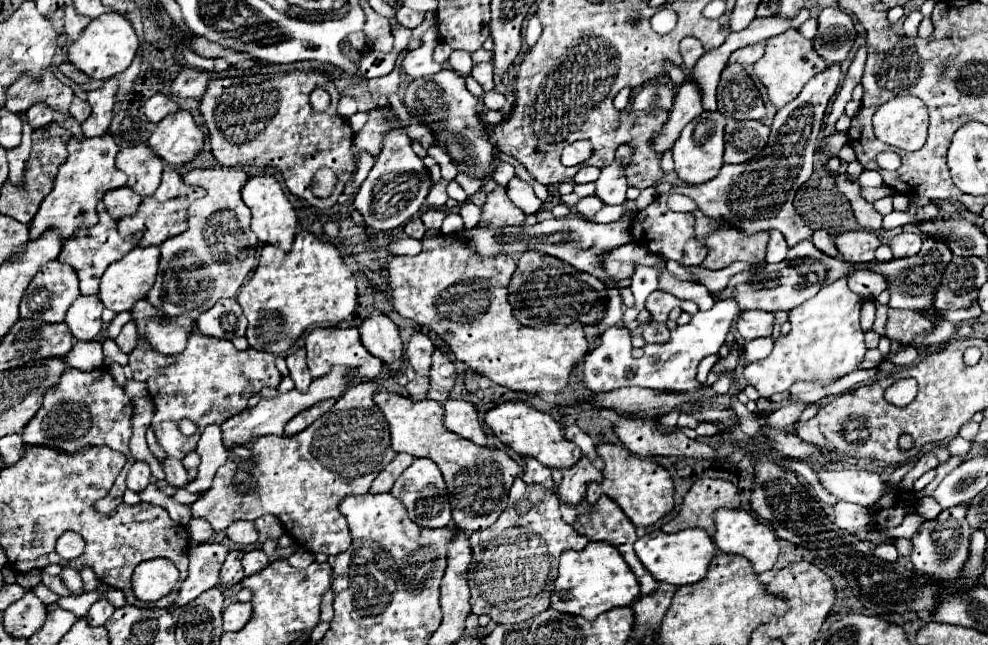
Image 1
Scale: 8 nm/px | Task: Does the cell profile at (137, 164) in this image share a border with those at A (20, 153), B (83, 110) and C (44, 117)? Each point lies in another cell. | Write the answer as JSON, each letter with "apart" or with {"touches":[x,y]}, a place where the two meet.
{"A":"apart","B":"apart","C":"apart"}

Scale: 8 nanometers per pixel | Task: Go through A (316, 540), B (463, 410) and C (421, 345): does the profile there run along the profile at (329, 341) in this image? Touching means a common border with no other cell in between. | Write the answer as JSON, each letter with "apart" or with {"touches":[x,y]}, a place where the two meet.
{"A":{"touches":[361,380]},"B":"apart","C":"apart"}

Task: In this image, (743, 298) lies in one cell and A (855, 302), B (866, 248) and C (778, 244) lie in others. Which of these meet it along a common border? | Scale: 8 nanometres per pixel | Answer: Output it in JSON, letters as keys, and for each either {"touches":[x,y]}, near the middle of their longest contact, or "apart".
{"A":{"touches":[834,281]},"B":{"touches":[849,262]},"C":{"touches":[780,261]}}

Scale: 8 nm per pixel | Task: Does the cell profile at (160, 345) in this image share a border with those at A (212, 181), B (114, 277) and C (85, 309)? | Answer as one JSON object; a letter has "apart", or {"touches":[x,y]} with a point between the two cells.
{"A":{"touches":[163,310]},"B":{"touches":[136,301]},"C":"apart"}

